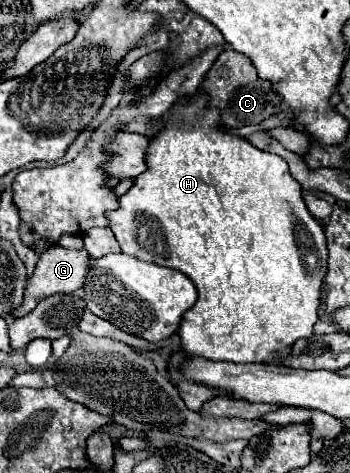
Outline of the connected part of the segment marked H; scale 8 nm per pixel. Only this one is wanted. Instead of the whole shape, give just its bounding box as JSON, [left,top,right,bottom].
[106,90,328,410]

